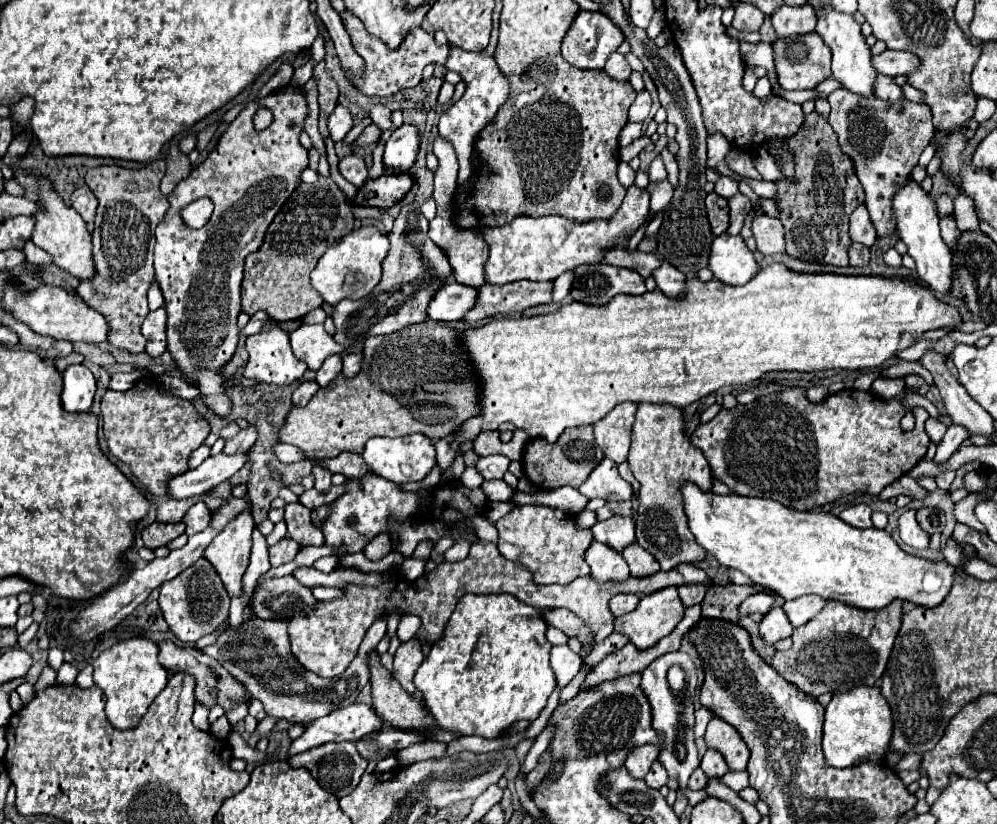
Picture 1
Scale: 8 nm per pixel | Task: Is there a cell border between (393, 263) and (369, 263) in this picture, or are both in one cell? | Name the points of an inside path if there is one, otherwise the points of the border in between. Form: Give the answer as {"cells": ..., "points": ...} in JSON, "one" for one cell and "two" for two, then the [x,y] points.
{"cells":"two","points":[[331,308],[345,299],[361,300],[364,296],[368,296],[378,285],[383,272],[382,262],[386,258],[390,247],[387,234]]}

